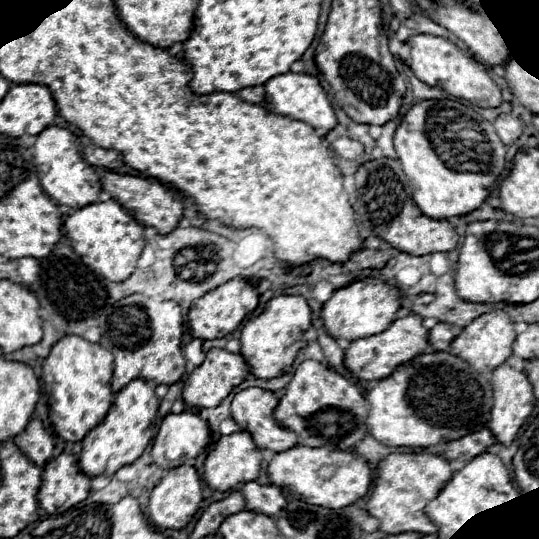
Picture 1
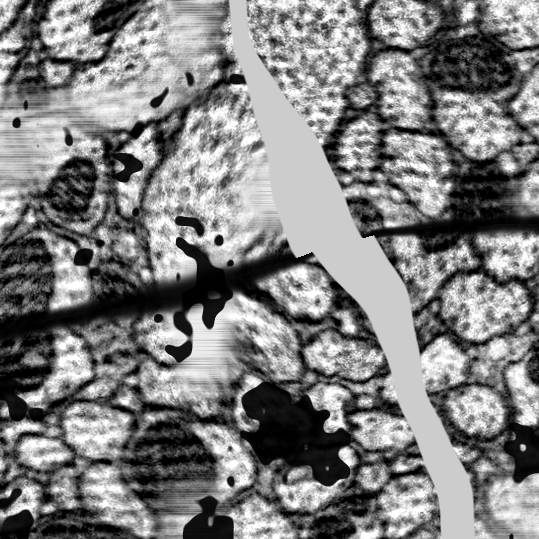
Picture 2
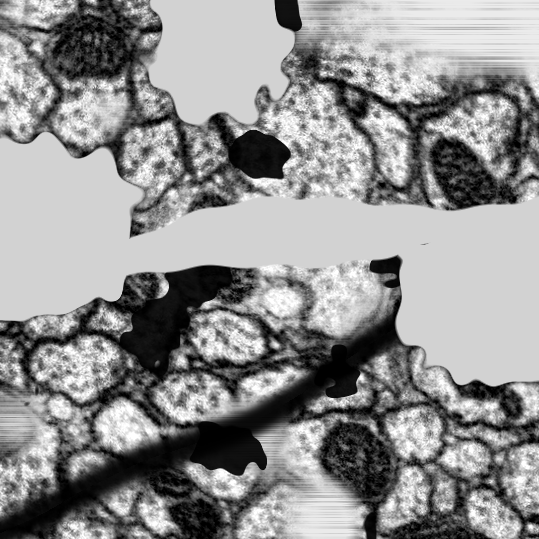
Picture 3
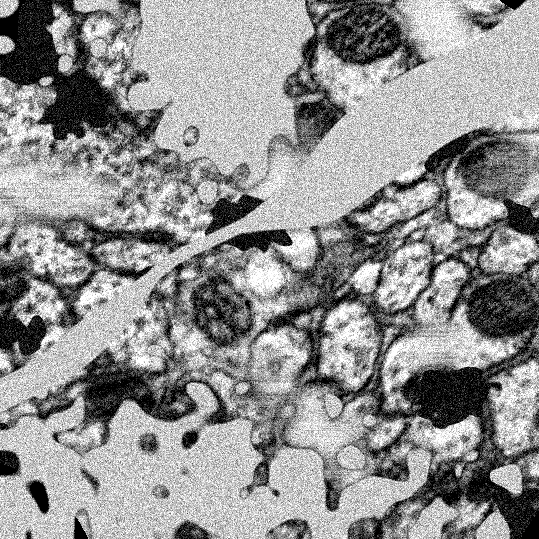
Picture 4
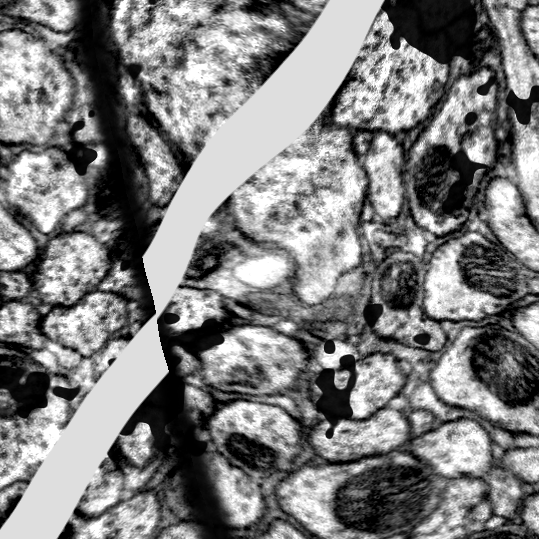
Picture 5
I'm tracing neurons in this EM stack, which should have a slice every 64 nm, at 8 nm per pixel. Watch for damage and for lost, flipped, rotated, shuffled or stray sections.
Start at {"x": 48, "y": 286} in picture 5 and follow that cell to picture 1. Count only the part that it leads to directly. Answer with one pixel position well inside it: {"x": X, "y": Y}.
{"x": 79, "y": 383}

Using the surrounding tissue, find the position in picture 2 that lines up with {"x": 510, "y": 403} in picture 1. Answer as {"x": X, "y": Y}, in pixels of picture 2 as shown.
{"x": 119, "y": 501}

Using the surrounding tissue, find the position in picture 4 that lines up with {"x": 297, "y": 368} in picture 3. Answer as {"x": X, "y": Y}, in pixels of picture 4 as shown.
{"x": 332, "y": 317}

